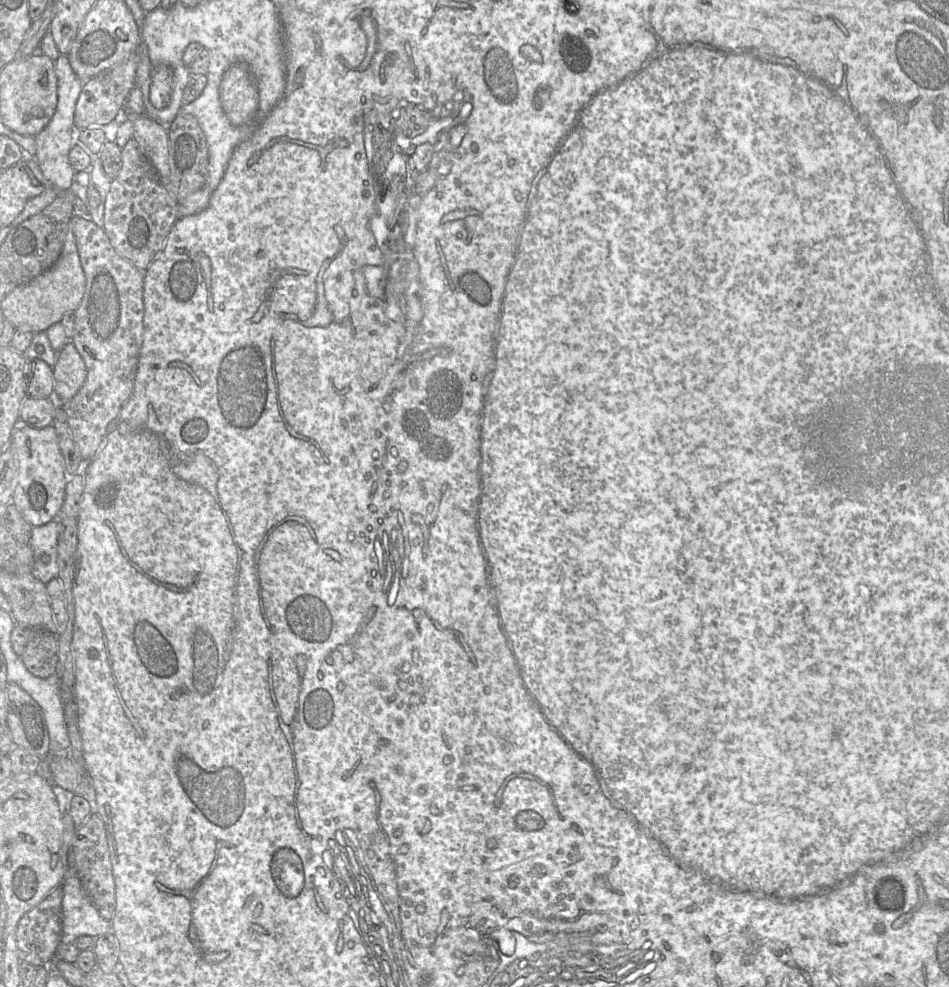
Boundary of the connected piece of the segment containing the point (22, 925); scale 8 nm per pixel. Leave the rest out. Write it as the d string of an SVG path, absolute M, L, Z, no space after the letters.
M62 885L49 891L41 902L29 910L19 920L16 930L16 941L20 960L31 963L35 967L49 966L56 958L62 937Z

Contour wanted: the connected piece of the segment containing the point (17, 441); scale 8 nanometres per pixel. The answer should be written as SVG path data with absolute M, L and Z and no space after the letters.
M53 425L42 429L25 426L13 429L8 445L18 464L17 484L12 496L25 521L32 527L41 526L53 519L60 519L68 477Z

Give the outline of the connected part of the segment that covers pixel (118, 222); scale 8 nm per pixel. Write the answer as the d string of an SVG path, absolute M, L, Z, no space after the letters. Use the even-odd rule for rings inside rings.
M134 138L122 148L122 168L112 180L104 206L104 231L117 253L146 271L163 249L178 219L178 201L162 184L155 168Z

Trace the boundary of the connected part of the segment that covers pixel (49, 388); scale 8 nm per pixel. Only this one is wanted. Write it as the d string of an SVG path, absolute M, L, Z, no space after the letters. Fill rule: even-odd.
M41 359L27 360L24 391L31 398L54 398L53 367Z

